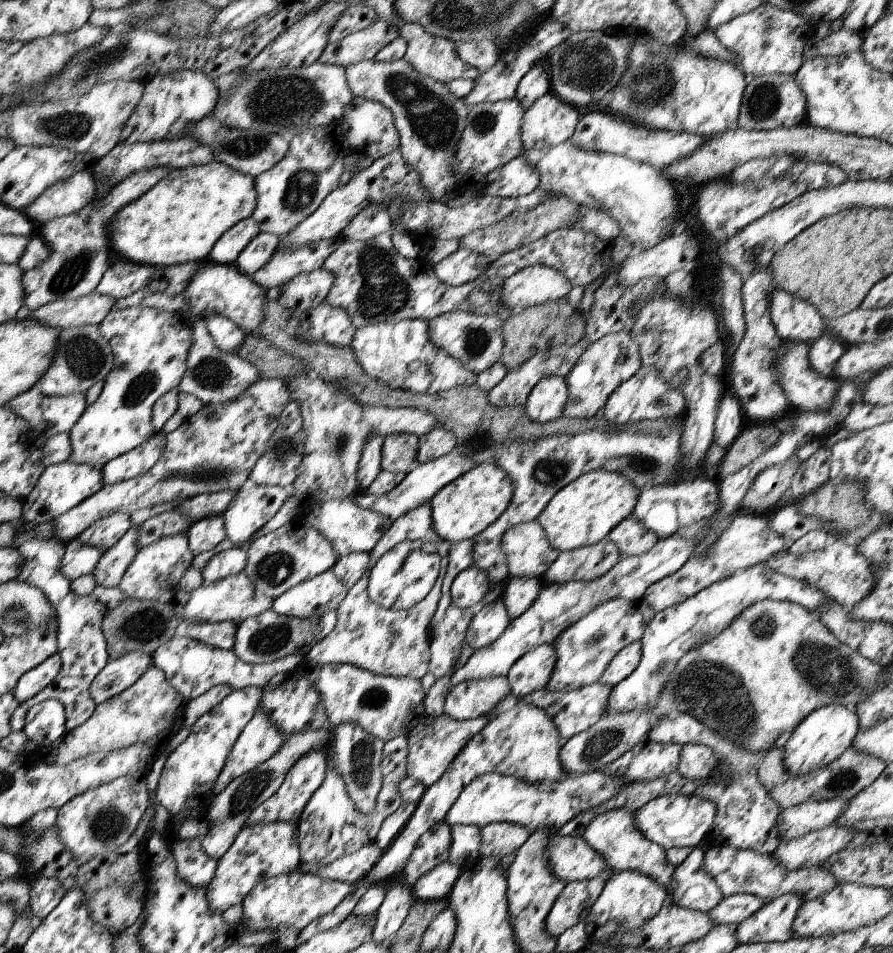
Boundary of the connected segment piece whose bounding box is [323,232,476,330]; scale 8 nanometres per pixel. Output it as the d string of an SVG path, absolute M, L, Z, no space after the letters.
M382 233L367 241L340 242L324 261L323 267L334 276L334 284L324 302L344 309L351 318L352 329L403 319L429 321L441 314L471 309L468 294L475 281L458 287L442 282L424 258L404 259L391 239L392 233Z

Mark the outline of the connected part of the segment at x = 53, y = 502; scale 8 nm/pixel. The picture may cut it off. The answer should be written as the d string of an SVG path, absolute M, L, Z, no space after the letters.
M64 461L46 466L34 490L23 500L22 520L35 526L40 523L50 523L57 516L72 510L104 486L101 470L94 465L76 464L74 461Z

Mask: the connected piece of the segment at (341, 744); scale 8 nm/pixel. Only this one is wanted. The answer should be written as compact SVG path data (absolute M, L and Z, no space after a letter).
M341 723L338 728L334 728L331 750L333 769L342 777L346 792L355 809L363 815L374 812L377 796L383 785L381 758L384 745L384 742L367 733L360 725Z

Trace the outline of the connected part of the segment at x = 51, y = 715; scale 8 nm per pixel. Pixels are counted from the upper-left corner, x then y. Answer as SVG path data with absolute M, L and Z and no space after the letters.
M46 699L29 708L23 731L30 741L48 747L66 734L67 716L64 705L56 699Z

